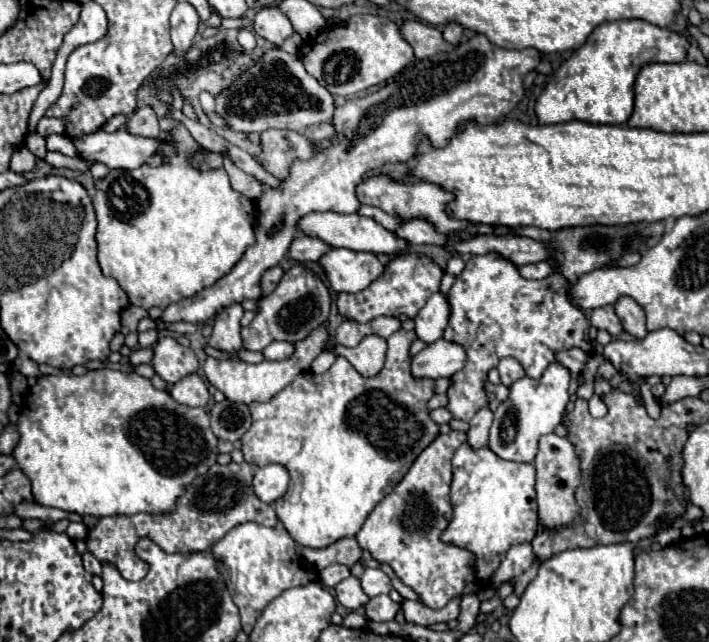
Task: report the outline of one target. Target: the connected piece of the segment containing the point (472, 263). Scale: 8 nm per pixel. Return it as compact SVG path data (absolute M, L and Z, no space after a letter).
M498 252L472 256L466 262L464 272L448 292L452 316L444 332L446 340L460 344L468 354L466 368L456 372L454 384L448 390L448 410L454 418L468 422L480 408L488 406L482 386L488 380L488 370L504 356L514 356L526 374L536 378L542 376L548 364L556 362L552 352L560 348L578 346L584 352L594 350L594 344L584 340L590 322L566 296L566 284L558 272L544 280L526 280L520 276L518 266Z

